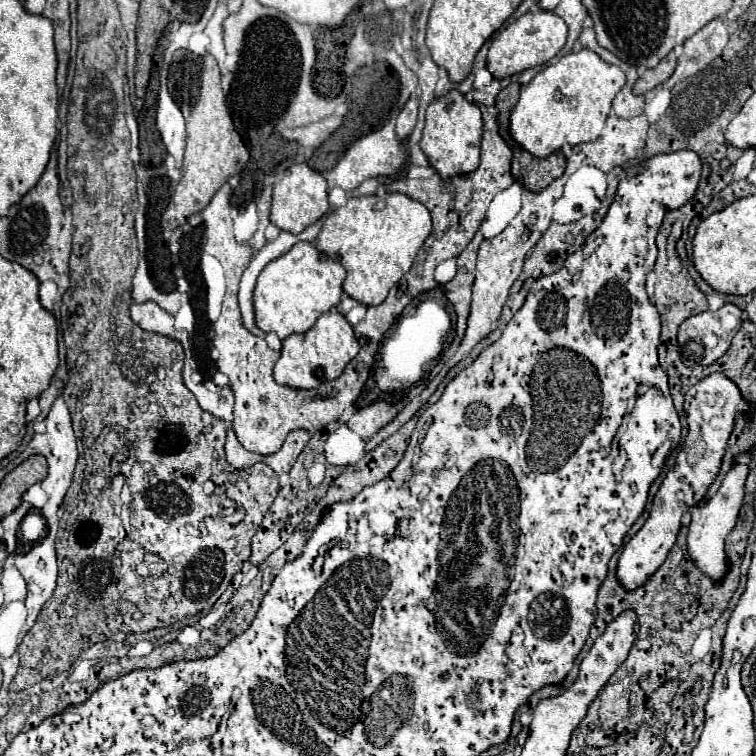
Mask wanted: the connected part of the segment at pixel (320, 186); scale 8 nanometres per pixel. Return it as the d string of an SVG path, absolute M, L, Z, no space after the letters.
M307 163L295 164L289 167L273 187L271 199L271 223L287 233L301 233L317 219L321 219L329 211L327 201L327 181L321 173L307 167Z

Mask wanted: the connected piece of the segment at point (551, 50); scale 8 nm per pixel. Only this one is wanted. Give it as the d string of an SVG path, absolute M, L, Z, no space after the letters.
M551 11L525 13L511 25L507 25L501 33L495 35L487 53L487 69L495 79L505 79L525 69L545 65L563 49L565 39L567 39L567 25L555 13Z

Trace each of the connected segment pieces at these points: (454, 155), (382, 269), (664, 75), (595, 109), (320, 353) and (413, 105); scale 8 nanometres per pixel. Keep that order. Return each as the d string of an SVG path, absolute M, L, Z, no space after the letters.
M451 91L439 99L435 99L427 107L427 121L421 137L421 151L427 155L429 165L437 171L441 179L449 179L453 175L467 175L479 167L479 145L483 133L481 111L475 103L469 103L465 95L459 91Z
M403 193L353 197L325 219L325 225L315 239L315 247L345 267L347 277L343 281L343 291L355 301L373 307L387 299L389 289L403 277L403 269L411 267L429 233L429 211Z
M669 53L665 59L661 59L661 63L659 63L657 67L647 69L645 75L643 75L641 79L637 79L637 83L633 85L633 93L635 93L635 95L645 95L647 91L651 91L651 89L655 89L657 85L665 83L665 81L673 75L675 63L677 63L675 53Z
M581 49L579 53L569 53L563 55L559 61L547 65L519 95L517 105L511 111L511 125L509 125L509 133L515 139L515 143L519 143L525 151L529 151L531 155L543 159L547 155L551 155L553 151L561 149L565 143L567 145L579 145L579 143L589 143L599 139L601 129L605 127L605 119L609 115L611 109L611 101L615 99L615 95L623 89L625 85L625 73L617 67L617 65L609 65L605 63L597 53L589 51L589 49Z
M331 309L323 313L307 333L289 335L283 341L281 357L275 363L275 381L279 385L295 389L315 389L323 383L337 379L343 373L345 365L357 353L359 353L359 341L353 333L353 327L341 313L337 313L337 309Z
M411 95L409 101L405 103L403 111L401 111L399 117L397 117L397 135L399 135L401 141L405 141L405 139L411 135L413 127L415 127L417 107L419 107L419 97L417 97L417 95Z

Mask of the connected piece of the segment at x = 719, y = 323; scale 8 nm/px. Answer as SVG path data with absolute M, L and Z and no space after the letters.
M723 305L719 311L703 311L685 319L679 327L679 355L687 367L707 367L715 363L731 345L731 339L741 329L741 309Z

